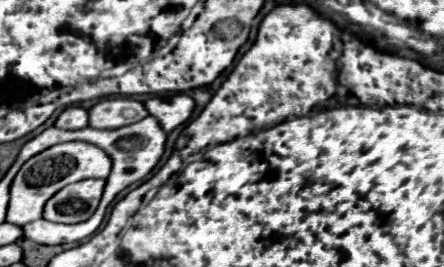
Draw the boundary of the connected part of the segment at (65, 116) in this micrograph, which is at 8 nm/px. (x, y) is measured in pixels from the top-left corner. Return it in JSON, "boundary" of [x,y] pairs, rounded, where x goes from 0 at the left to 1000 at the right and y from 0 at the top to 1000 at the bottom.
{"boundary":[[[158,393],[149,401],[135,438],[126,446],[126,476],[135,483],[189,483],[198,468],[198,416],[185,408],[185,401],[171,401],[171,393]]]}

